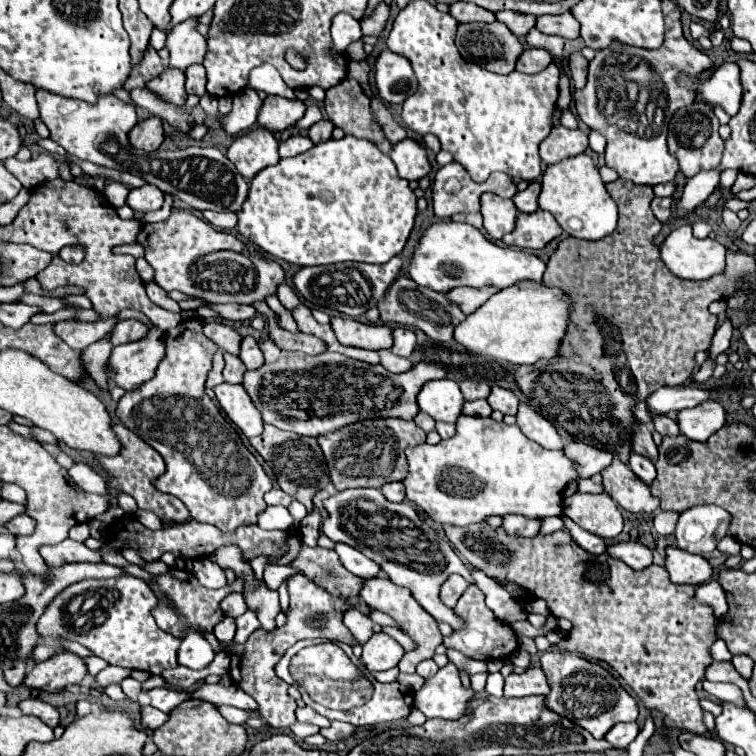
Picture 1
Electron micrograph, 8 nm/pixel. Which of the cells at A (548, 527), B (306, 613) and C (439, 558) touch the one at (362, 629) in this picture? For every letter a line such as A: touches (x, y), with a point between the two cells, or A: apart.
A: apart
B: touches (346, 626)
C: apart

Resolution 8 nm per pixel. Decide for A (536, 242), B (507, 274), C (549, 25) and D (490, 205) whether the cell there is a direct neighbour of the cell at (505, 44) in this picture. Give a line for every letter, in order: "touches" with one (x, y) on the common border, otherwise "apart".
A: apart
B: apart
C: apart
D: apart

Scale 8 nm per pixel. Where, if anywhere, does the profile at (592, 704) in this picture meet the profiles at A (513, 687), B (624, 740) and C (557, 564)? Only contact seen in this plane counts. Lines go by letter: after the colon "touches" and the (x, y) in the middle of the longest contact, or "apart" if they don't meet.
A: touches (548, 683)
B: touches (617, 723)
C: touches (577, 654)

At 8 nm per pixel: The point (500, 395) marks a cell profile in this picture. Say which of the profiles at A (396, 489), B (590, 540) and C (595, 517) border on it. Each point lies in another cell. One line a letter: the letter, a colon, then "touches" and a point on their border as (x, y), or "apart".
A: apart
B: apart
C: apart

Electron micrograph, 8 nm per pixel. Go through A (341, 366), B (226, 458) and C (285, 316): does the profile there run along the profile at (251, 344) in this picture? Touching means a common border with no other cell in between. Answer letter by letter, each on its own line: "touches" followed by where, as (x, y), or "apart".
A: touches (263, 359)
B: apart
C: apart

